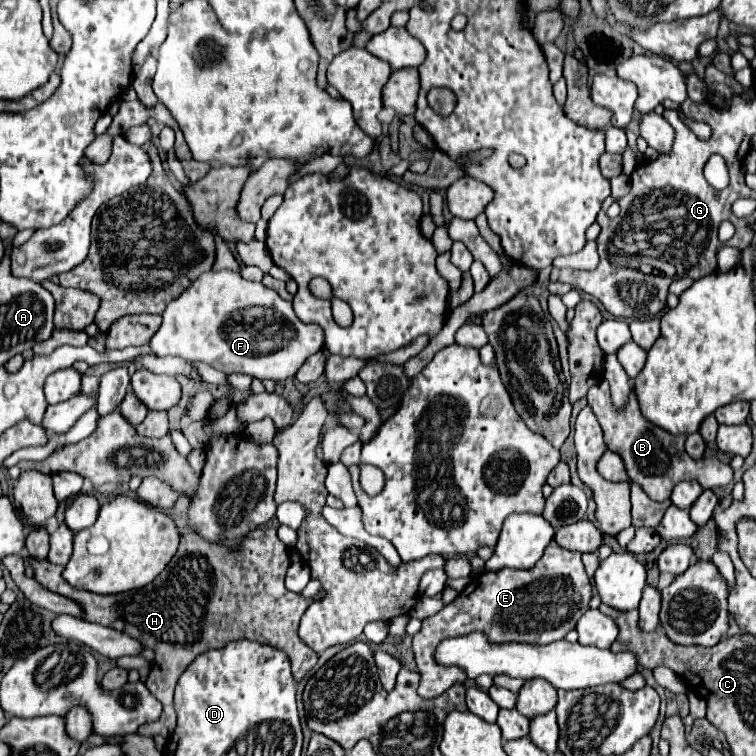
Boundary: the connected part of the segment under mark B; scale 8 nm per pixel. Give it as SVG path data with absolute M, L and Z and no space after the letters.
M601 380L601 384L595 384L593 388L589 388L587 400L603 428L607 448L617 452L625 460L631 482L637 482L651 500L655 502L667 500L671 496L673 486L681 480L697 480L703 488L717 488L733 482L733 468L729 464L723 464L717 458L693 460L691 456L687 456L683 448L685 436L669 436L665 430L649 424L641 416L633 392L629 396L629 408L625 408L625 412L617 412L613 408L607 380Z

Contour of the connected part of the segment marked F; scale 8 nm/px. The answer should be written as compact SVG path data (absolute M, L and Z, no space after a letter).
M211 270L211 272L201 274L179 298L175 298L173 302L167 304L167 308L165 308L165 312L163 312L163 324L161 324L161 328L157 330L157 334L151 338L149 344L151 344L151 348L153 348L153 352L155 352L157 356L179 356L179 358L183 358L183 360L201 360L201 362L207 362L209 366L213 366L213 368L217 368L217 370L221 370L221 372L225 372L225 374L239 372L239 374L255 376L255 378L259 378L259 380L267 380L267 378L269 378L269 380L279 382L279 380L293 378L295 372L299 370L299 366L301 366L311 354L315 354L317 350L323 348L323 332L321 332L321 328L319 328L317 324L303 324L303 322L295 316L291 302L283 300L275 290L263 286L261 282L249 282L249 280L241 278L241 274L231 272L231 270L221 270L221 272L213 272L213 270Z

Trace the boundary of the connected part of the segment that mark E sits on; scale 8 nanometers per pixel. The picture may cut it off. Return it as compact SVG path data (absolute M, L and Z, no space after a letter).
M553 542L545 548L541 560L529 570L503 568L501 572L483 572L473 578L451 604L425 618L421 630L413 636L415 662L421 674L419 696L435 698L447 692L453 684L465 682L465 670L443 666L435 660L435 650L441 640L469 632L483 632L493 644L549 644L563 640L565 634L577 626L577 618L587 612L591 596L591 582L581 564L581 554L565 550Z

